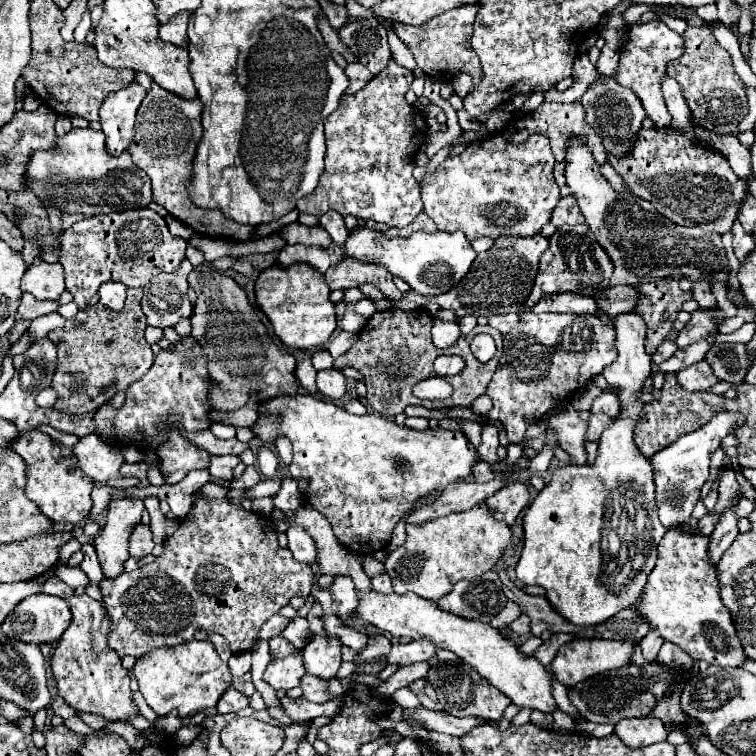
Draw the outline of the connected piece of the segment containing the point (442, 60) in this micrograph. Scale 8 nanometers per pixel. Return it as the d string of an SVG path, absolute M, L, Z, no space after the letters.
M467 4L463 8L455 8L449 12L443 12L435 18L431 18L427 24L409 26L409 24L395 24L395 34L409 46L413 52L417 66L431 78L445 82L451 80L455 74L465 72L473 80L483 78L483 70L479 64L479 56L471 48L471 36L473 36L473 22L479 12L479 4Z

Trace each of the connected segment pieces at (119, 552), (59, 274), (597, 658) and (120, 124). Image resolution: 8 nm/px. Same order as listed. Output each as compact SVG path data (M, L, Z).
M137 498L109 502L107 524L93 542L105 578L115 578L125 572L123 564L129 558L129 536L133 526L139 524L141 512L143 502Z
M35 258L29 270L21 280L23 292L33 294L37 300L59 300L65 290L65 274L61 264L49 264L41 258Z
M577 638L577 640L567 642L559 648L555 660L551 662L551 670L563 686L571 688L585 678L591 678L591 676L603 674L603 672L613 672L613 670L621 668L623 664L631 662L635 646L637 646L637 642L631 642L631 640L597 640L597 638L585 640L585 638Z
M129 84L117 92L111 92L101 106L101 128L105 134L107 152L119 156L131 142L135 126L135 114L143 102L147 90L139 84Z

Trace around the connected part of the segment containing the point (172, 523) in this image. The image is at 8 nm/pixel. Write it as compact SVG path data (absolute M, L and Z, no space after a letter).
M147 496L145 508L149 510L150 528L153 534L153 540L157 544L164 544L165 540L172 536L178 528L178 521L168 519L160 510L160 500L155 500L155 496Z

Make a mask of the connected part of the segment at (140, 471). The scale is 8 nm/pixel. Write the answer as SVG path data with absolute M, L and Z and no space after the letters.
M141 462L141 464L123 464L119 472L123 476L137 476L139 480L145 480L145 470L147 470L147 464Z

